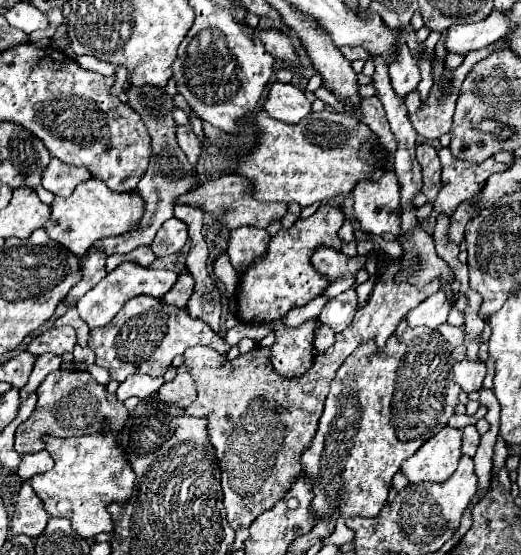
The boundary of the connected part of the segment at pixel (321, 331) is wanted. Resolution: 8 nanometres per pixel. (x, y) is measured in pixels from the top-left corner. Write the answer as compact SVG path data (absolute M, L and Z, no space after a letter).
M321 325L317 329L317 335L315 335L315 349L319 353L325 353L333 343L335 343L335 331L329 329L327 325Z

